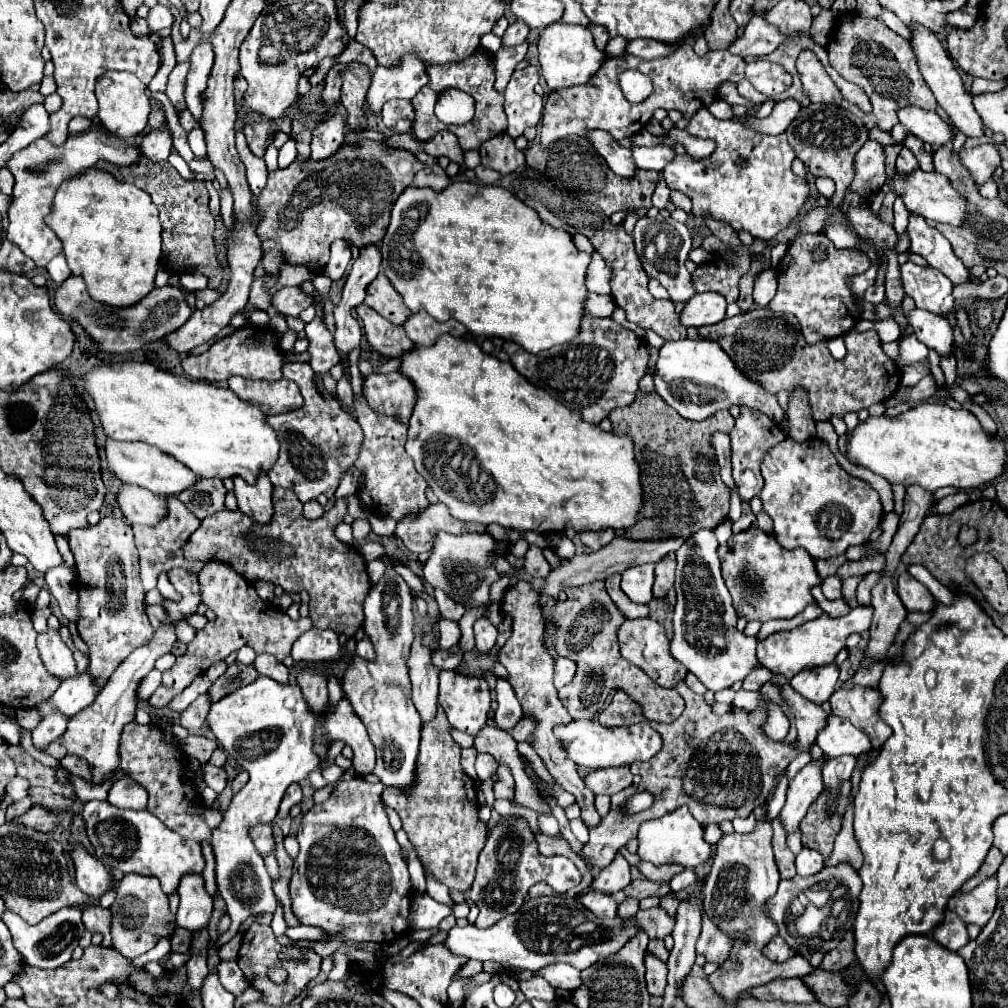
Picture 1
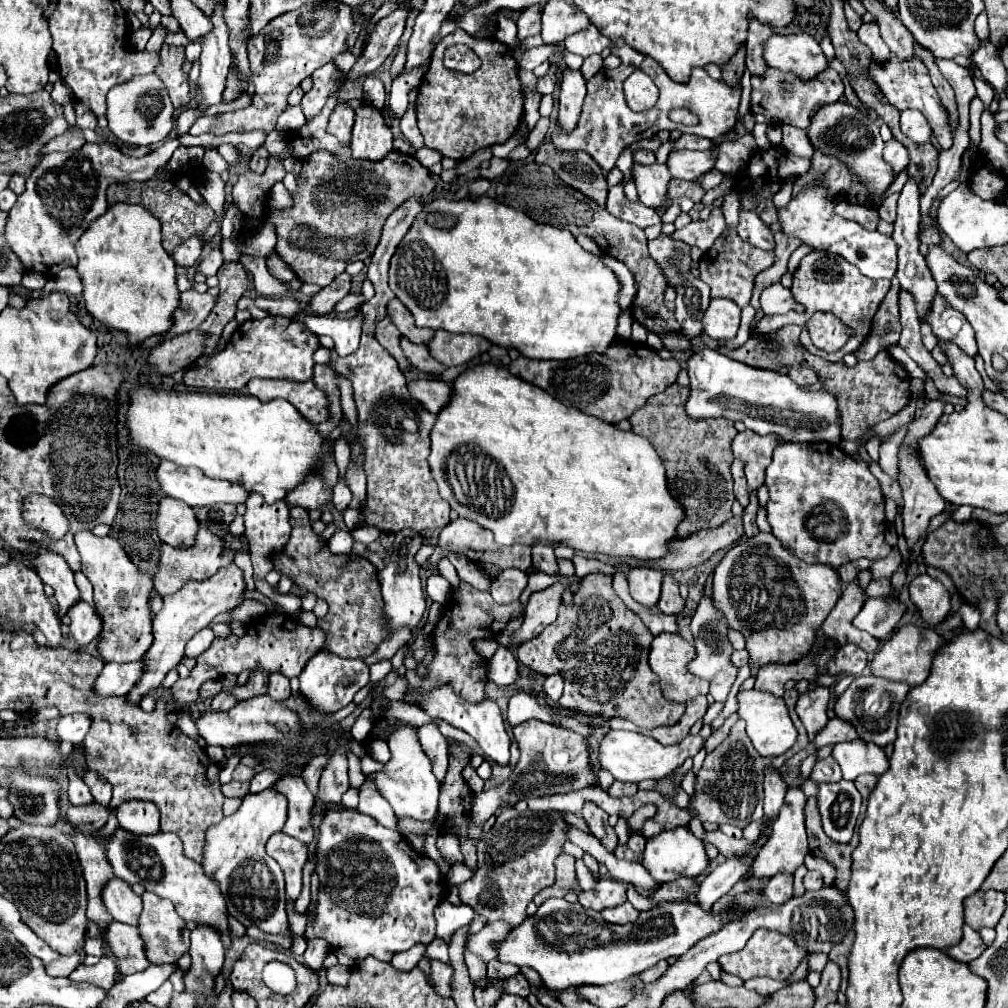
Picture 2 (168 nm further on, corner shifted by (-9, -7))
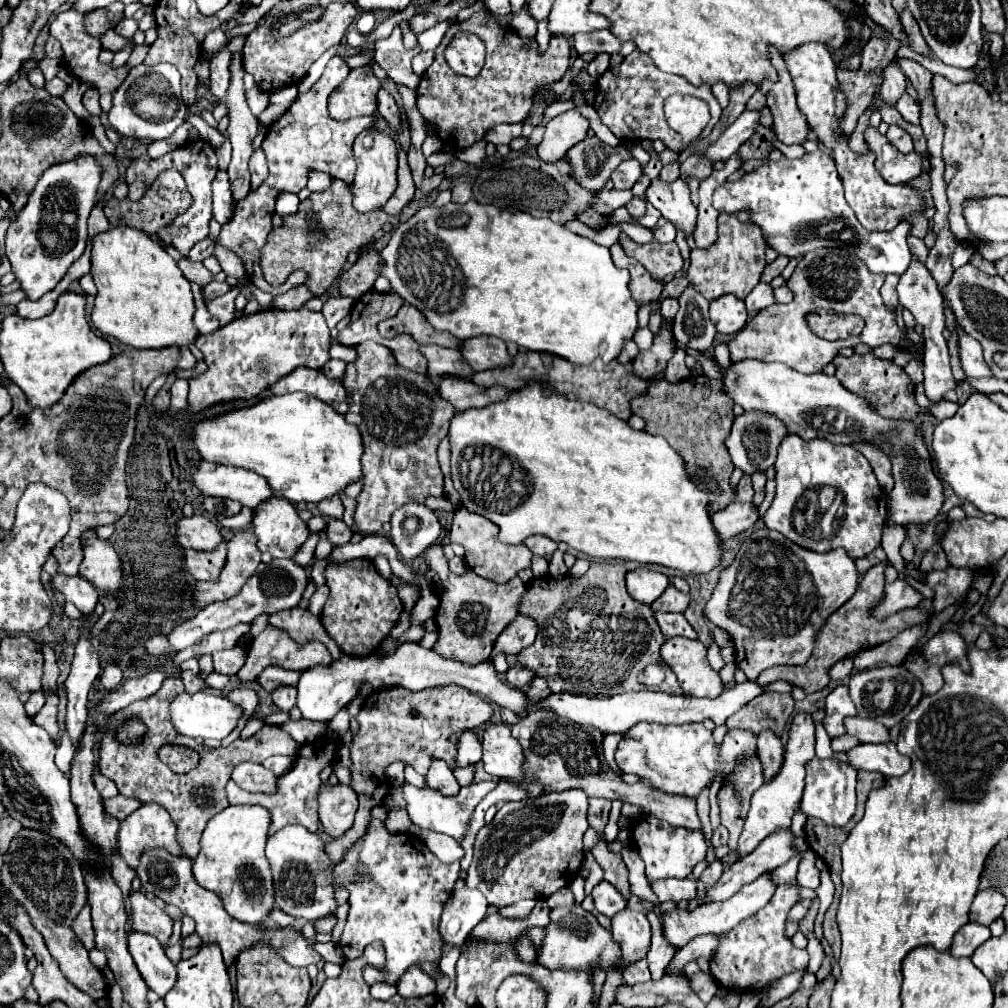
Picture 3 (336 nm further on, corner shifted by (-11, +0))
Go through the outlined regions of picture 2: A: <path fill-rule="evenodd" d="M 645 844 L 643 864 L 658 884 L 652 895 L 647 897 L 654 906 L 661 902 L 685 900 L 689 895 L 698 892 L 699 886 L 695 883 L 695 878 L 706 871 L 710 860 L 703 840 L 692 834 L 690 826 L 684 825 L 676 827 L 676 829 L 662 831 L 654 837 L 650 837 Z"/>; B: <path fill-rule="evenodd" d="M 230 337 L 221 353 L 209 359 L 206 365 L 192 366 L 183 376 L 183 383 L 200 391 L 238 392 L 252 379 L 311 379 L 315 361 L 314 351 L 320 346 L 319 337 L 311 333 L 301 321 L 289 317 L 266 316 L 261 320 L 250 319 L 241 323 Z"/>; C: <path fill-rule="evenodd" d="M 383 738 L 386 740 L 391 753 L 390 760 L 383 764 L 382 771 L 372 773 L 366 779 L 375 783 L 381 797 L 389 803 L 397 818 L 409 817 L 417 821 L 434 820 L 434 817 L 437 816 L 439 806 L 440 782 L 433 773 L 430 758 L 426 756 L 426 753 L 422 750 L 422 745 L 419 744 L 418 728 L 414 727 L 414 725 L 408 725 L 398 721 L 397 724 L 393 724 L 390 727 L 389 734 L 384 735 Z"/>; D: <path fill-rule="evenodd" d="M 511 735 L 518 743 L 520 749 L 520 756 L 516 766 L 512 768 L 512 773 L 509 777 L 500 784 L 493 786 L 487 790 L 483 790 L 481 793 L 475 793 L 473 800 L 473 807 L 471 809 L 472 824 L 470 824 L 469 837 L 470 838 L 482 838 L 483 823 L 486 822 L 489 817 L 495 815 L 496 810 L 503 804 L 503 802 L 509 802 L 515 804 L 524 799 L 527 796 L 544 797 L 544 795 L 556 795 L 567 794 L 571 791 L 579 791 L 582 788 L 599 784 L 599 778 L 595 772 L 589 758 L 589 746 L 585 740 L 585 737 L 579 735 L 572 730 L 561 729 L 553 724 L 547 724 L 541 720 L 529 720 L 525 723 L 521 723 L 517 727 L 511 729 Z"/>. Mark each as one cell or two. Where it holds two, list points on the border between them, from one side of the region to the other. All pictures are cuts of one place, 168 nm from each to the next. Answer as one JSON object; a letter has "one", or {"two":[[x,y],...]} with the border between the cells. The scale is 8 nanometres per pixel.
{"A":{"two":[[694,878],[681,876],[658,885]]},"B":"one","C":"one","D":"one"}

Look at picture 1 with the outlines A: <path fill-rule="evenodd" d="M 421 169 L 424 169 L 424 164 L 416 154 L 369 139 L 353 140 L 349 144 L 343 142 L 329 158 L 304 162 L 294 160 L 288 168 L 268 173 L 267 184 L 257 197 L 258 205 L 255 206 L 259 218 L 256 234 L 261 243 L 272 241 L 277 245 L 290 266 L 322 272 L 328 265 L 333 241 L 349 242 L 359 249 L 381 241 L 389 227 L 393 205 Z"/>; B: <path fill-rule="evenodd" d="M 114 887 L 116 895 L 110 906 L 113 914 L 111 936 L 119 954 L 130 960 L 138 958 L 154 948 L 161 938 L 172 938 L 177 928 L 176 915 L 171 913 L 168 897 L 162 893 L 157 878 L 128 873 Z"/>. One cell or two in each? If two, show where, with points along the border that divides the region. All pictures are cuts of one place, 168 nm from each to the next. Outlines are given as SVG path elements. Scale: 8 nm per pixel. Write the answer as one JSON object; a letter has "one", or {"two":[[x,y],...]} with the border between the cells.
{"A":"one","B":"one"}

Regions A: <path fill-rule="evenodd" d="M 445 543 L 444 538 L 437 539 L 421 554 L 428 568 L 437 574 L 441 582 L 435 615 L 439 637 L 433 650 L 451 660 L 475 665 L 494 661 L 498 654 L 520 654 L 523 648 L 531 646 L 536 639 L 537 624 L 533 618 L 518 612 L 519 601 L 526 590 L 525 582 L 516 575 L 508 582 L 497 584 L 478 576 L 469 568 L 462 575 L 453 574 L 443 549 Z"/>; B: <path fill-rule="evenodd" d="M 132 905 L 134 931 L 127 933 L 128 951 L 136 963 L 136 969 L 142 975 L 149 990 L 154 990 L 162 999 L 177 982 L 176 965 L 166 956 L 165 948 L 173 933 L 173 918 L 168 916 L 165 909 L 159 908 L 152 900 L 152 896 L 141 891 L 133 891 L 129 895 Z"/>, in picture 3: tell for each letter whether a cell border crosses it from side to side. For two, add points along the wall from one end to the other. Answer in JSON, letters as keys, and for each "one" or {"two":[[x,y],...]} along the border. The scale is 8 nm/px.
{"A":{"two":[[518,614],[495,639],[488,654],[488,660]]},"B":{"two":[[134,931],[148,933],[164,948]]}}

